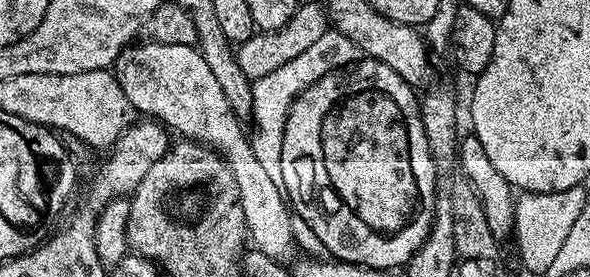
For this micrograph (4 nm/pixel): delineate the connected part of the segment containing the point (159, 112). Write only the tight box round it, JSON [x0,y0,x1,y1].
[112,41,296,261]

